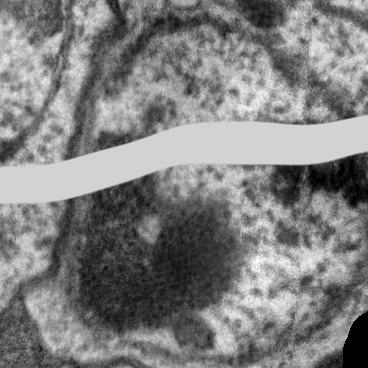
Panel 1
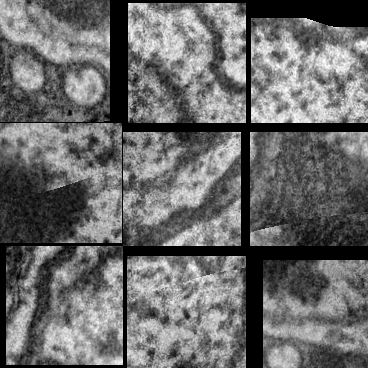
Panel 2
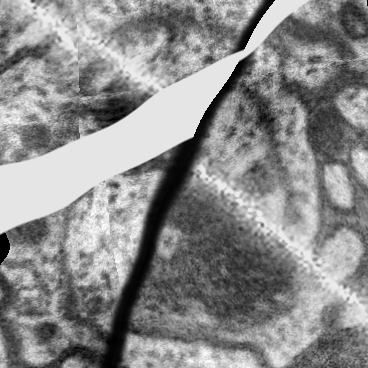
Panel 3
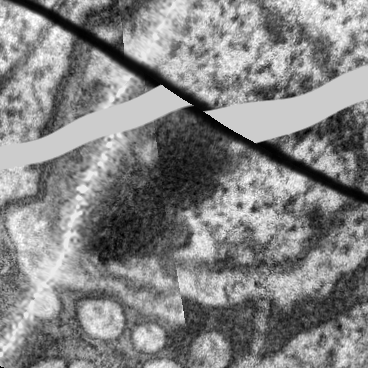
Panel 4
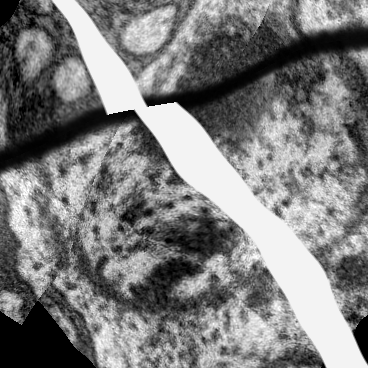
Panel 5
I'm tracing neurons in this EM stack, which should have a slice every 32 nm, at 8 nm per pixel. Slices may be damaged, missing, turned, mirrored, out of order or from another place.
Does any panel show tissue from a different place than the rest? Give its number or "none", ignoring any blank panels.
none

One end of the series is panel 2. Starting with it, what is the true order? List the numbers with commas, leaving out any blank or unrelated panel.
2, 4, 1, 5, 3

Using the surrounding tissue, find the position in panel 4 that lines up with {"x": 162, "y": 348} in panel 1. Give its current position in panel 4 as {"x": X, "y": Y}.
{"x": 146, "y": 281}

